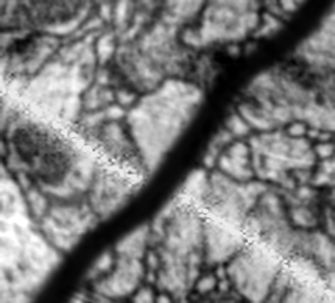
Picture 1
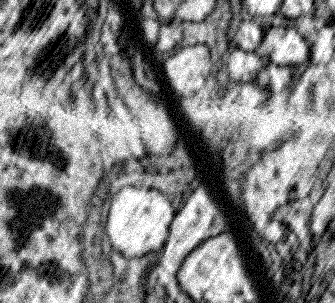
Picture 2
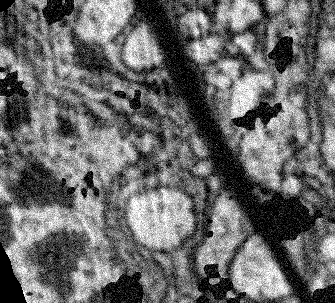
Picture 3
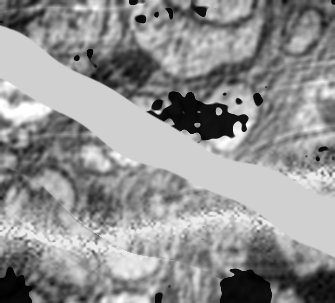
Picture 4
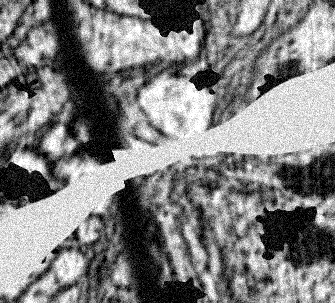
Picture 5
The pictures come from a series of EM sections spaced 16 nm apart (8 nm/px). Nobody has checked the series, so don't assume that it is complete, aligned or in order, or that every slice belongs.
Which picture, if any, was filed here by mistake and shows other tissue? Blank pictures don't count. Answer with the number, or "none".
1

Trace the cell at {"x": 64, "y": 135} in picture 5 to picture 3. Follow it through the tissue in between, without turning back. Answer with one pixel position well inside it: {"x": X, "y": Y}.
{"x": 242, "y": 45}

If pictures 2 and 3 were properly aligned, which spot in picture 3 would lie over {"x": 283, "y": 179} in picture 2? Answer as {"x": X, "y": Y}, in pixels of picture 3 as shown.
{"x": 278, "y": 136}

